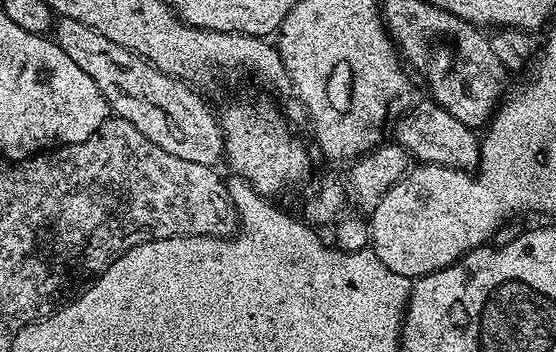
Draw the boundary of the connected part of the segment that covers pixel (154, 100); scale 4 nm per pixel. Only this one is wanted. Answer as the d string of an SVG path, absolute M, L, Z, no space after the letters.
M59 18L53 28L53 41L63 49L65 56L97 84L105 96L108 111L116 118L129 120L145 140L153 140L157 148L193 164L218 167L224 161L223 128L220 119L207 107L207 102L182 78L161 72L152 62L113 44L81 20Z

